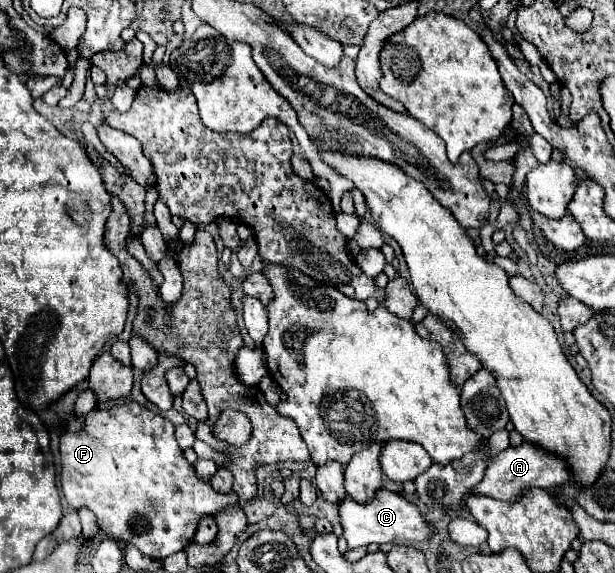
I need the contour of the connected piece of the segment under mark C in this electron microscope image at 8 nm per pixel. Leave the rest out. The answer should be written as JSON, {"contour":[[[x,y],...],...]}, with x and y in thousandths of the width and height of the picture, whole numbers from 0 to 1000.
{"contour":[[[626,852],[613,855],[610,869],[597,880],[574,876],[574,869],[561,869],[558,876],[551,876],[551,908],[567,956],[623,949],[623,946],[639,946],[639,949],[662,949],[675,942],[685,946],[704,932],[704,921],[694,918],[694,911],[685,904],[675,880],[662,876],[652,862]]]}

